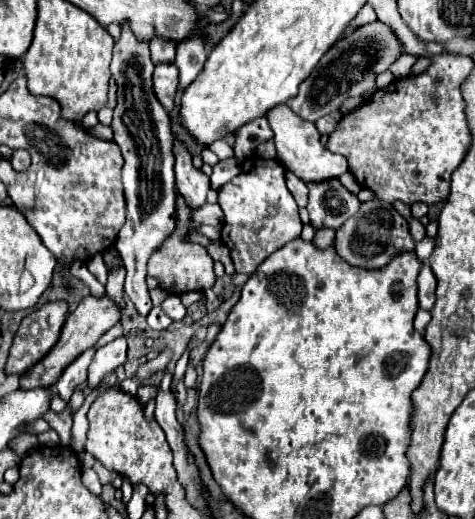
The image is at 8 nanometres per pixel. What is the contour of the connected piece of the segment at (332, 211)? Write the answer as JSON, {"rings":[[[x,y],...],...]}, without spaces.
{"rings":[[[338,179],[324,183],[308,183],[308,215],[310,225],[318,231],[322,227],[338,229],[346,219],[350,219],[358,209],[360,201],[356,195],[346,191]]]}

